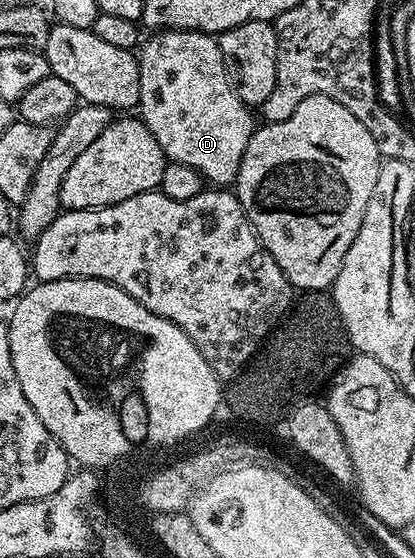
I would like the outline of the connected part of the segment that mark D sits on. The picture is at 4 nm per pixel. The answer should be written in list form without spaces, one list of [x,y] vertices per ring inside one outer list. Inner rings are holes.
[[[170,29],[152,35],[137,55],[141,73],[138,118],[157,137],[157,145],[170,162],[197,169],[208,184],[234,184],[253,130],[253,111],[231,88],[218,38],[203,31]]]

